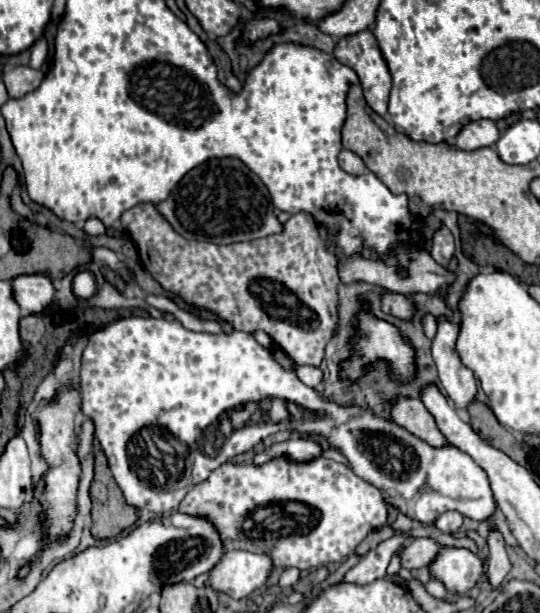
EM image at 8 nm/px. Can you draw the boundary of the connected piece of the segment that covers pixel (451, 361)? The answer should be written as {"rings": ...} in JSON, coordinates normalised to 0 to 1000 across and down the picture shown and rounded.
{"rings":[[[826,519],[811,522],[811,542],[800,555],[800,581],[811,597],[815,623],[830,643],[830,649],[841,656],[848,669],[867,666],[881,653],[881,617],[874,604],[867,604],[844,574],[844,551],[848,551],[848,529],[830,525]]]}

